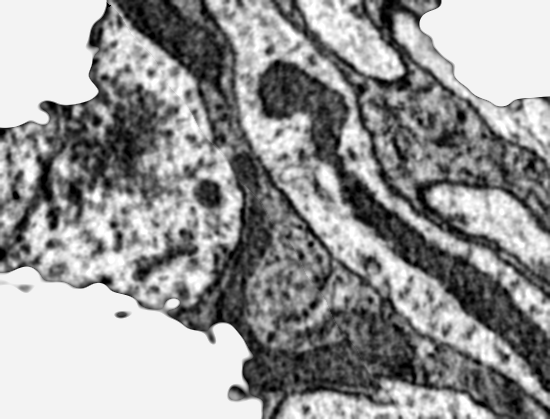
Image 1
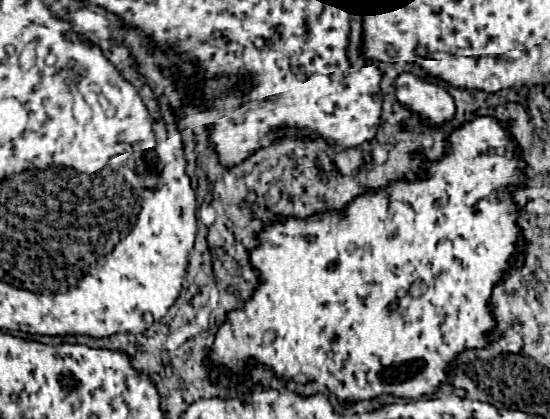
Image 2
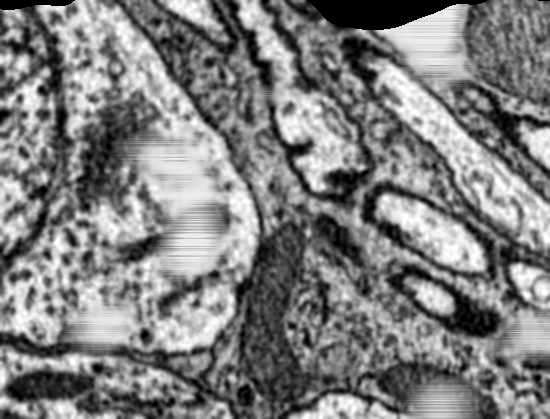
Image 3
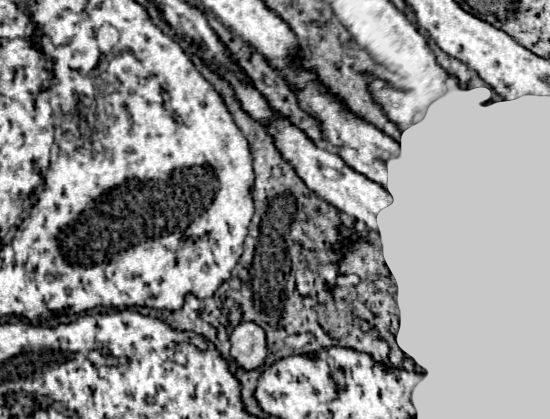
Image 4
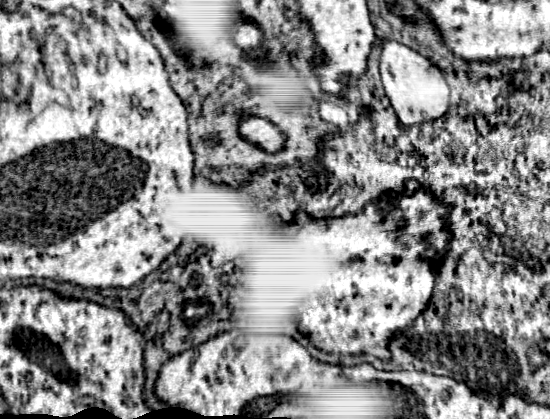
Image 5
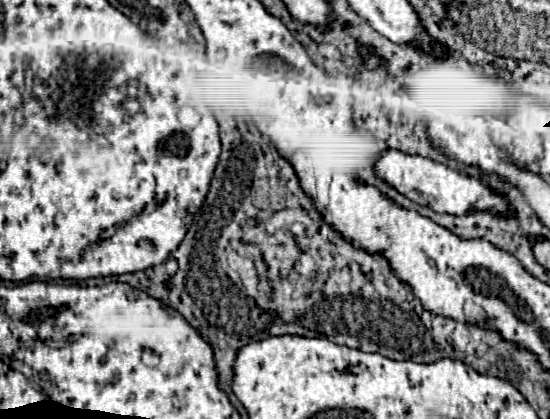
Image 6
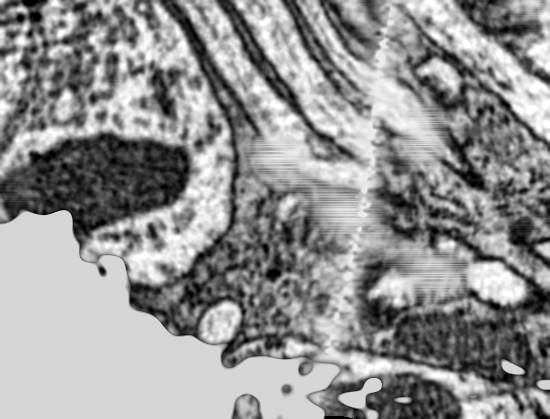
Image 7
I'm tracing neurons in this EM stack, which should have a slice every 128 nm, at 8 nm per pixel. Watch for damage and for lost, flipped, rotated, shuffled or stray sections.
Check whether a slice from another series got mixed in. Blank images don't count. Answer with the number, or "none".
none

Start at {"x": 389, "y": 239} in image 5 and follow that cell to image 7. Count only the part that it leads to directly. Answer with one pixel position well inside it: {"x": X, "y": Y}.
{"x": 390, "y": 289}

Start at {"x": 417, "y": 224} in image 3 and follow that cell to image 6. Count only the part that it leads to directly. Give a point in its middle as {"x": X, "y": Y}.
{"x": 423, "y": 181}

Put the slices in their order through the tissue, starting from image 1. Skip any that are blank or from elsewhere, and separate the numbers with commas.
1, 6, 3, 4, 7, 5, 2

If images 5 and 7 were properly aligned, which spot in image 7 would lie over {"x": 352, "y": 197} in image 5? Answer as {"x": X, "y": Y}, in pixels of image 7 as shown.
{"x": 389, "y": 184}

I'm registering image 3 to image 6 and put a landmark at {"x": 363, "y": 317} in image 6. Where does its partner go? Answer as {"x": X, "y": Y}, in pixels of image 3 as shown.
{"x": 409, "y": 379}

